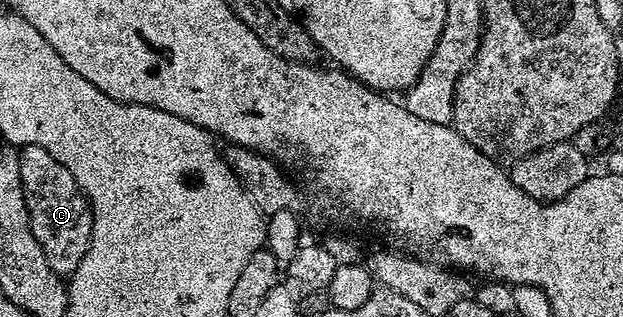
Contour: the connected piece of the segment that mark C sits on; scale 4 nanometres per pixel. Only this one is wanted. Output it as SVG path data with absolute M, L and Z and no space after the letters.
M21 146L18 162L20 163L23 191L26 193L26 205L30 211L32 235L36 235L36 243L40 243L40 251L44 251L44 259L48 259L48 267L51 271L63 279L69 278L84 259L92 239L94 214L90 211L89 200L76 183L76 179L72 177L71 171L68 171L68 168L62 166L56 159L52 159L52 155L48 155L48 151L44 151L44 147Z

